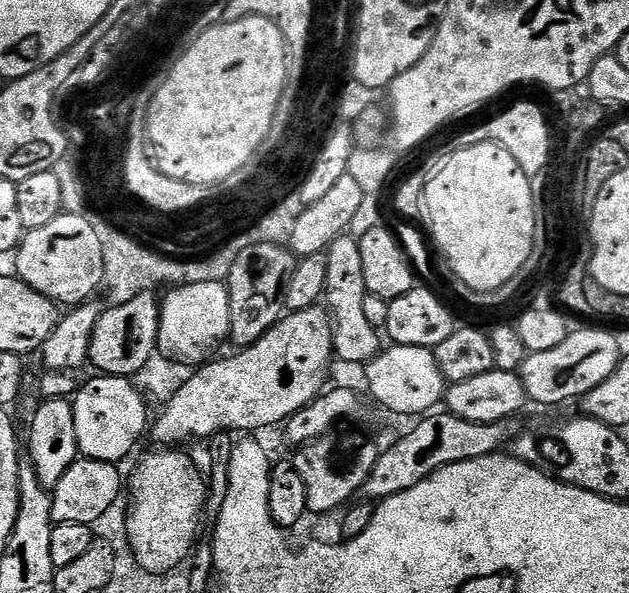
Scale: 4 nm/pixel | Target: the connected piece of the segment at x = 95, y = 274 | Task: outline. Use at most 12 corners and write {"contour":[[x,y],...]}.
{"contour":[[83,213],[27,231],[18,277],[68,308],[102,286],[103,242]]}

